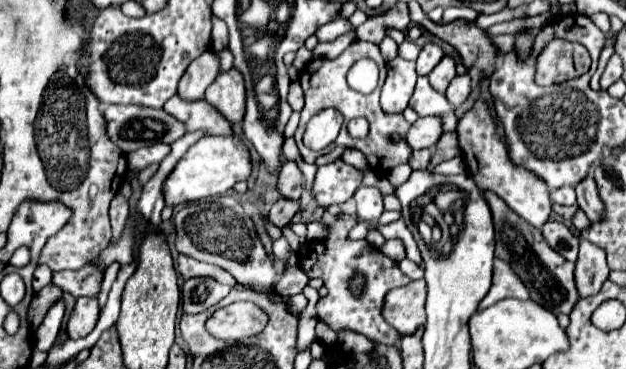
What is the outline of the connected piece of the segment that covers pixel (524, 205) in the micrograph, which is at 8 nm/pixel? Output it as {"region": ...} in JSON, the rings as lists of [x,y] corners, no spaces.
{"region":[[[481,99],[475,101],[473,109],[467,111],[465,117],[459,121],[457,139],[467,165],[467,173],[473,177],[477,187],[497,193],[519,217],[523,217],[529,225],[541,229],[551,215],[551,197],[547,185],[527,169],[519,169],[511,163],[507,145],[499,137],[495,137],[495,123],[489,115],[487,105]]]}

